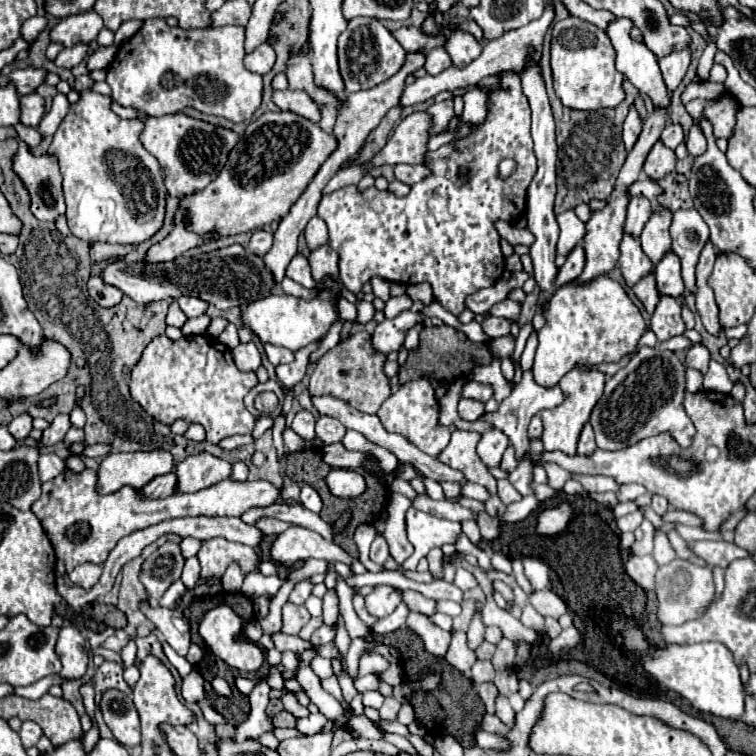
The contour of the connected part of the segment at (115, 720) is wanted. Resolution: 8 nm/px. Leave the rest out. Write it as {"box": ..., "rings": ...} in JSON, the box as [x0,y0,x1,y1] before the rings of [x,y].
{"box":[100,689,140,747],"rings":[[[108,689],[102,695],[100,711],[118,743],[122,743],[124,747],[136,747],[140,743],[138,711],[136,711],[130,695],[126,695],[118,689]]]}

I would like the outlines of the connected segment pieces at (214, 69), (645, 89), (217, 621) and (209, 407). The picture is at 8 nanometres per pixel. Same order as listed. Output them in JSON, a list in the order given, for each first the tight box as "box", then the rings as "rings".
[{"box":[106,19,262,123],"rings":[[[146,19],[144,25],[124,45],[120,45],[116,59],[106,69],[106,83],[112,87],[112,101],[122,107],[138,109],[150,117],[162,117],[194,107],[202,113],[224,117],[234,123],[250,121],[262,101],[262,77],[246,71],[242,61],[244,53],[244,27],[228,25],[186,31],[180,27],[168,27],[164,19]]]},{"box":[606,19,670,107],"rings":[[[612,19],[606,27],[606,35],[612,41],[612,47],[616,51],[616,69],[642,93],[648,95],[656,107],[666,107],[670,103],[668,99],[668,91],[666,85],[662,81],[662,73],[658,67],[658,59],[654,57],[654,53],[640,41],[630,37],[630,29],[632,29],[632,21],[630,19]]]},{"box":[200,607,265,672],"rings":[[[216,607],[208,611],[200,623],[200,635],[210,649],[241,672],[258,670],[265,660],[265,652],[256,643],[240,639],[244,621],[230,607]]]},{"box":[130,335,258,443],"rings":[[[166,335],[154,337],[142,351],[130,377],[132,399],[160,423],[172,425],[176,419],[198,423],[206,429],[210,443],[230,435],[250,435],[256,419],[244,407],[244,395],[258,385],[256,373],[240,373],[232,353],[214,337],[188,335],[178,341]]]}]

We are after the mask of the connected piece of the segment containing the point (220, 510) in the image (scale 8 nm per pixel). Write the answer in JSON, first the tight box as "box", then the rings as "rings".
{"box":[32,469,280,573],"rings":[[[84,469],[80,473],[62,471],[62,475],[58,475],[56,479],[42,483],[42,495],[32,503],[32,511],[40,519],[54,547],[56,559],[60,559],[66,565],[66,573],[70,573],[76,565],[86,561],[102,565],[116,543],[138,529],[146,529],[174,517],[240,517],[250,507],[272,505],[278,499],[278,493],[280,489],[270,481],[260,479],[236,483],[232,479],[226,479],[198,493],[174,493],[166,499],[144,499],[134,487],[122,487],[114,493],[102,495],[96,491],[96,471]]]}

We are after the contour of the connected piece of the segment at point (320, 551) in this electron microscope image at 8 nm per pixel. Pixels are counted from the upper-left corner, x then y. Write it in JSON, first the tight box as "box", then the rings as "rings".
{"box":[272,527,356,565],"rings":[[[290,527],[284,533],[278,535],[278,539],[272,545],[272,559],[276,563],[292,565],[296,561],[306,561],[310,557],[326,559],[326,561],[342,561],[342,563],[354,563],[356,559],[346,553],[340,545],[326,541],[316,531],[304,529],[304,527]]]}

